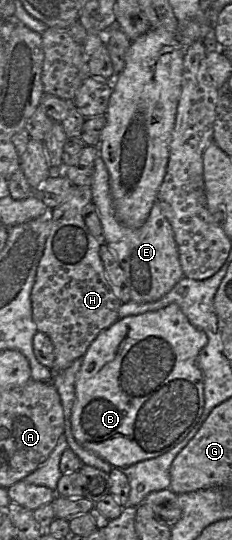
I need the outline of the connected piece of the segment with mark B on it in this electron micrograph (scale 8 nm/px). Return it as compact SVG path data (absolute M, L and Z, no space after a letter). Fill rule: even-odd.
M177 304L127 316L102 331L87 349L76 375L71 428L78 444L118 469L159 457L178 445L203 413L204 380L198 357L207 340L206 334L189 322Z

